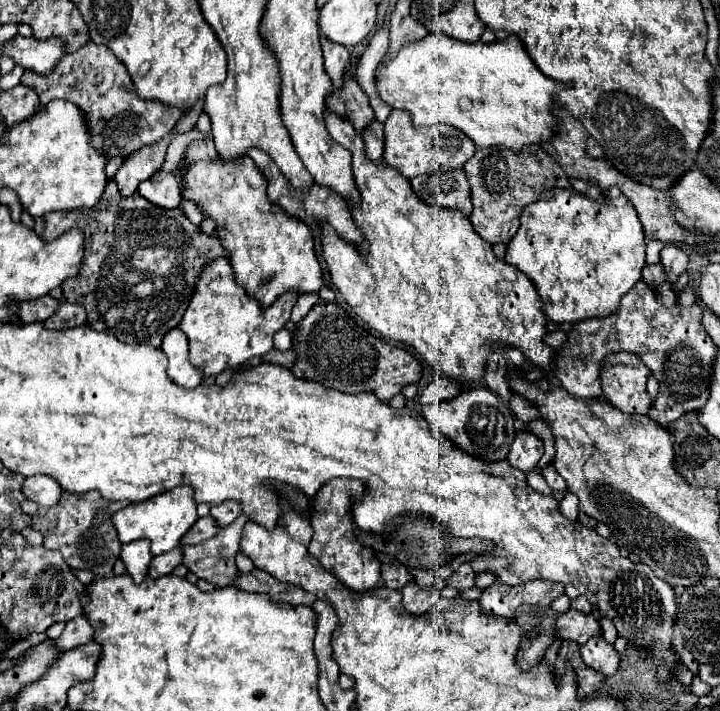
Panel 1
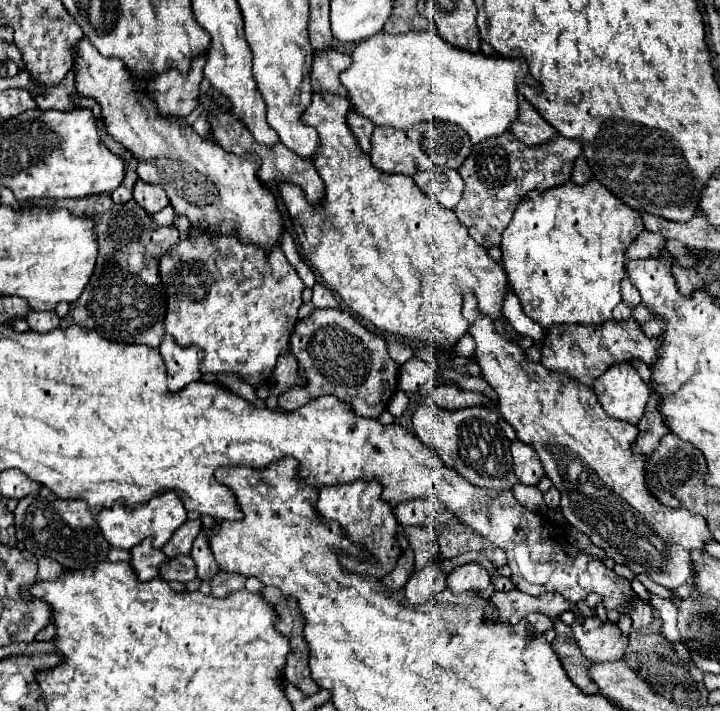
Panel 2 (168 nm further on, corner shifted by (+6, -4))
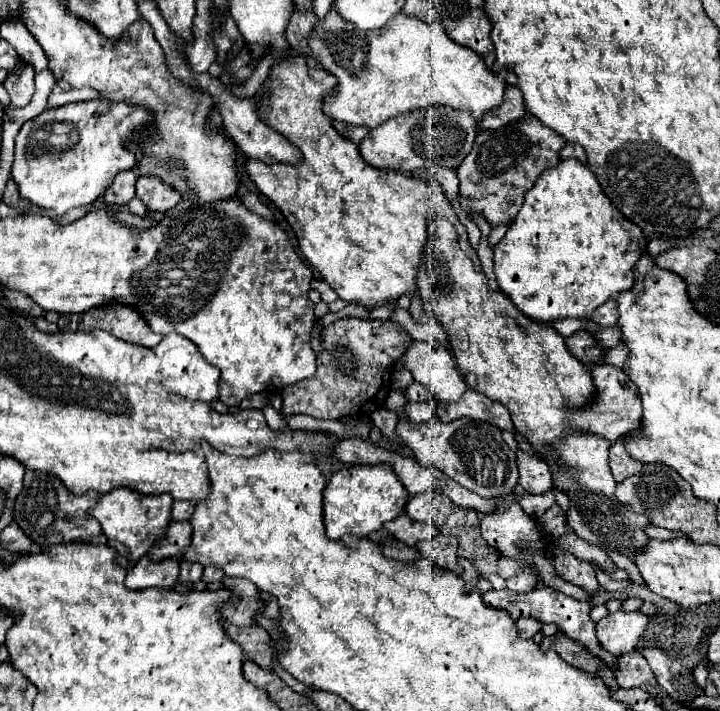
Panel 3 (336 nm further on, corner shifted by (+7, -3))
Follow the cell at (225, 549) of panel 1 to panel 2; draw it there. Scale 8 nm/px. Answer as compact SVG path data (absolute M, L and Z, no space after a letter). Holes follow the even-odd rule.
M217 571L211 579L209 579L209 585L211 585L211 593L215 597L225 597L233 591L239 591L245 587L245 577L239 575L239 573L227 573L227 571Z

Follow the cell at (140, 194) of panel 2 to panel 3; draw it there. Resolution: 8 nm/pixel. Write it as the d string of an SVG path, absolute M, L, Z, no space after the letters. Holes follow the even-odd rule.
M138 176L136 198L142 200L148 210L166 212L180 202L180 192L156 176Z

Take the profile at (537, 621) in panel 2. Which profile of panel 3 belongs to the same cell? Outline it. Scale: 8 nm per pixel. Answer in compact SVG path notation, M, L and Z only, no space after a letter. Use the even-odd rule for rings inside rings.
M522 618L516 622L516 630L518 630L518 636L522 638L532 638L536 632L540 632L542 624L538 624L538 620L530 620L530 618Z

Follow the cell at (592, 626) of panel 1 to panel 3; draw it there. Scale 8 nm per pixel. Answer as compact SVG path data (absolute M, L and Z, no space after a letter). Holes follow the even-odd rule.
M616 612L598 622L598 640L602 648L614 656L622 656L636 648L638 638L646 630L650 616L642 612Z

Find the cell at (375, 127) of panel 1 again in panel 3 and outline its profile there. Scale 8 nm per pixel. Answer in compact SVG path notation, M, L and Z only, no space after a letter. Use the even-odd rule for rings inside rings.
M334 122L334 128L338 130L338 134L346 136L346 138L352 140L354 144L358 144L358 142L368 134L368 130L360 130L360 128L356 128L356 126L348 126L348 124L342 124L342 122Z

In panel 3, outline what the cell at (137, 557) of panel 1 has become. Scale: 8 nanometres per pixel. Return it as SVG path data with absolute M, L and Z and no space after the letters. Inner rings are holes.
M142 556L134 568L128 570L126 586L130 590L144 590L144 588L172 588L178 580L180 564L176 558L168 558L164 562L152 562L150 558Z

